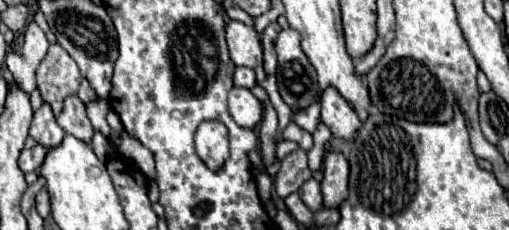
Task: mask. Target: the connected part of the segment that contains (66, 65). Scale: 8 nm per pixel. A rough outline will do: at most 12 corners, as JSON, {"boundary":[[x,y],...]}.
{"boundary":[[49,45],[37,67],[37,87],[59,115],[81,83],[77,63]]}

